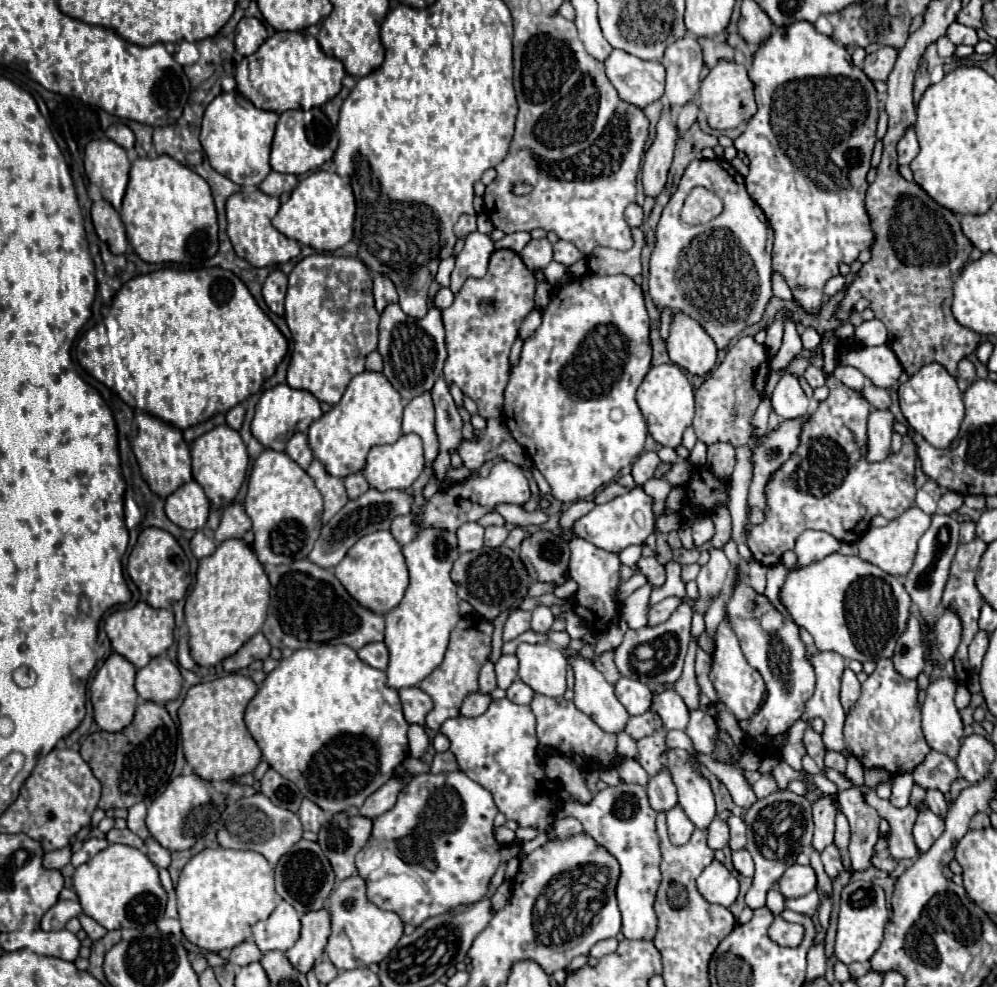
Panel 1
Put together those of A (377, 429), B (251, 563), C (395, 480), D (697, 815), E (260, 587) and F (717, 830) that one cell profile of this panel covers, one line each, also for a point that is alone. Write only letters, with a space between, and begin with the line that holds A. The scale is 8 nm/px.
A
B E
C
D
F

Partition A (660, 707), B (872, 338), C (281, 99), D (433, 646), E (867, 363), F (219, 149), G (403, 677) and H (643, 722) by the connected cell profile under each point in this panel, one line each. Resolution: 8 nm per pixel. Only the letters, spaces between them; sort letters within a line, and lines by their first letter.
A
B
C
D G
E
F
H

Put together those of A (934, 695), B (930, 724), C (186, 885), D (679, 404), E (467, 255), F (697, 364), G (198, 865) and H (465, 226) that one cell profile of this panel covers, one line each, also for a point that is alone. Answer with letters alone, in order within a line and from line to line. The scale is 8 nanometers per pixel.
A B
C G
D
E
F
H

